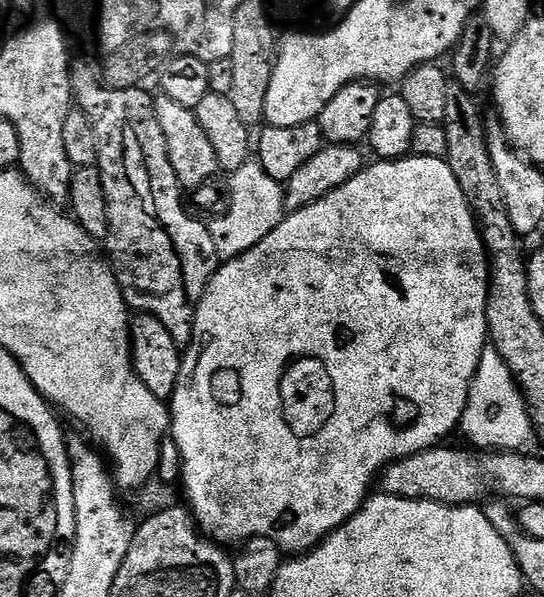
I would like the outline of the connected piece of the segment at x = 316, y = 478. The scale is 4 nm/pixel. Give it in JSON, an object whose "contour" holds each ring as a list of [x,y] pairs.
{"contour":[[[407,155],[397,161],[379,160],[374,164],[378,165],[372,166],[371,169],[370,166],[363,168],[361,173],[357,173],[352,180],[344,183],[336,191],[329,193],[324,199],[320,199],[303,209],[295,209],[289,215],[283,216],[282,222],[263,241],[256,243],[256,247],[252,247],[246,253],[241,253],[230,261],[219,264],[218,270],[214,272],[214,277],[208,283],[205,295],[200,299],[198,310],[194,316],[194,334],[185,350],[180,379],[176,383],[176,391],[168,408],[172,418],[172,438],[176,447],[179,448],[179,455],[182,457],[180,485],[186,488],[187,502],[185,501],[185,504],[193,513],[198,528],[216,545],[231,547],[230,545],[239,544],[238,546],[241,546],[243,543],[261,539],[263,542],[277,545],[279,550],[286,555],[309,553],[314,546],[321,543],[323,537],[335,533],[343,523],[352,519],[362,510],[363,503],[371,496],[372,490],[370,488],[373,485],[375,488],[382,470],[390,468],[396,461],[403,461],[406,457],[423,453],[426,449],[441,446],[445,442],[442,440],[453,429],[457,430],[462,424],[462,416],[464,415],[464,407],[468,403],[472,379],[480,367],[482,352],[488,347],[486,300],[490,290],[490,270],[486,248],[482,245],[482,236],[478,234],[478,226],[474,224],[474,217],[464,199],[464,191],[460,191],[460,183],[456,183],[456,175],[452,175],[446,160],[424,159],[423,157]]]}

